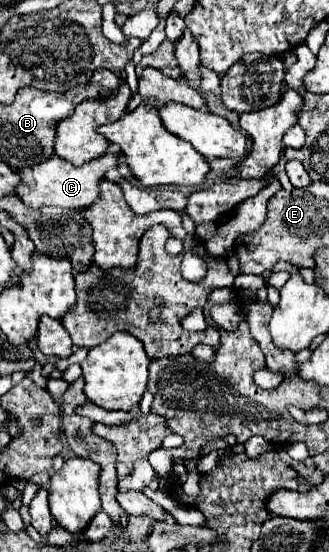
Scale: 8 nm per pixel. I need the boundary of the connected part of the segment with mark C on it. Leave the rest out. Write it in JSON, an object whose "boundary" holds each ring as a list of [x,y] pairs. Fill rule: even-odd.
{"boundary":[[[106,154],[102,158],[96,158],[84,166],[74,166],[64,158],[52,156],[50,160],[34,166],[34,168],[24,168],[18,170],[22,182],[16,188],[16,194],[22,198],[24,204],[32,208],[42,208],[42,206],[60,206],[60,208],[76,208],[82,210],[84,206],[92,206],[96,198],[100,198],[100,180],[104,174],[118,166],[118,156],[116,154]]]}

